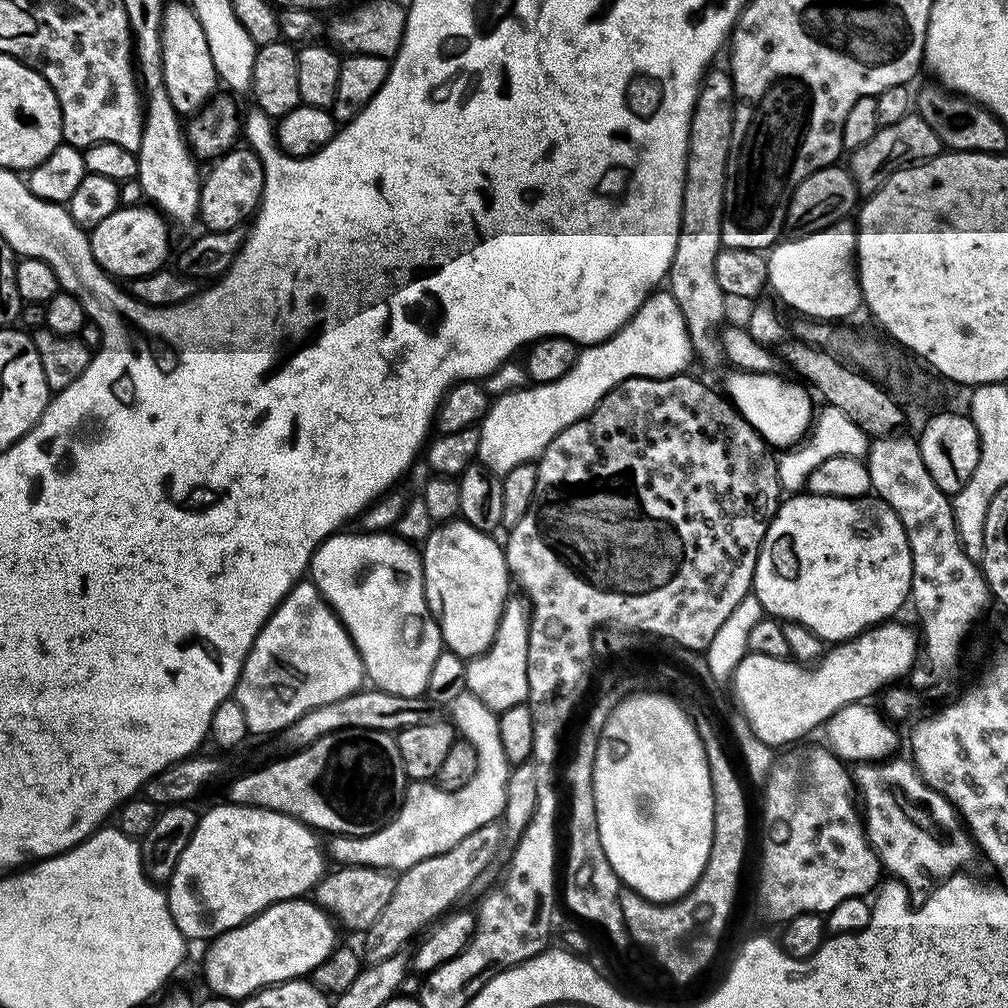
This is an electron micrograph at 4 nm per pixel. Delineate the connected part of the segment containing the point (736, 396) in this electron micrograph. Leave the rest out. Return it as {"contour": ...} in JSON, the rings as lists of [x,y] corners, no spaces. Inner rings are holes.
{"contour":[[[732,370],[724,380],[723,391],[750,426],[773,449],[788,450],[809,435],[814,423],[813,393],[803,383],[791,384],[783,375]]]}

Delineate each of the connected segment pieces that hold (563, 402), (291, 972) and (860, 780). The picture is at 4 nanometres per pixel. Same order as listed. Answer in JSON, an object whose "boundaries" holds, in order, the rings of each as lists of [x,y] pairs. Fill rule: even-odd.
{"boundaries":[[[[657,290],[648,297],[632,319],[616,331],[611,338],[601,344],[585,347],[579,353],[574,366],[562,378],[558,378],[549,384],[532,384],[528,388],[520,388],[517,392],[508,392],[491,401],[488,412],[478,427],[480,430],[479,463],[489,468],[491,472],[503,474],[514,470],[514,466],[531,464],[550,446],[550,442],[566,426],[578,422],[596,408],[597,402],[614,386],[618,386],[624,380],[635,376],[649,376],[655,380],[661,376],[678,376],[685,371],[688,363],[693,363],[694,353],[692,343],[686,330],[686,322],[682,318],[682,310],[678,310],[678,302],[674,302],[672,295],[667,290]]],[[[285,898],[282,902],[271,904],[245,924],[226,930],[205,947],[208,948],[204,952],[204,980],[209,988],[207,991],[223,996],[225,1000],[240,1002],[245,996],[252,996],[262,988],[307,977],[338,946],[336,932],[338,933],[338,928],[332,917],[311,899]]],[[[889,758],[883,762],[860,762],[854,768],[854,784],[858,789],[859,799],[862,801],[862,819],[864,831],[868,834],[868,843],[871,844],[879,858],[883,871],[899,883],[908,885],[909,889],[916,890],[927,882],[931,876],[947,878],[955,876],[978,856],[978,849],[956,807],[938,790],[934,790],[920,776],[920,771],[911,759],[896,760]]]]}

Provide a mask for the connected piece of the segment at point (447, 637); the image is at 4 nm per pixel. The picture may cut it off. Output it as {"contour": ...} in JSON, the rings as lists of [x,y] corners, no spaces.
{"contour":[[[457,518],[433,527],[422,544],[428,609],[440,627],[443,647],[465,658],[481,656],[491,647],[510,597],[508,564],[496,538]]]}

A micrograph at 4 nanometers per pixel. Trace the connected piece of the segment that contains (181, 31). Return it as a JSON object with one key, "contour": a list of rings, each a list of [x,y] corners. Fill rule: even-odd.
{"contour":[[[169,3],[163,11],[160,24],[162,78],[170,102],[180,114],[195,114],[212,99],[218,88],[214,70],[214,58],[210,58],[210,46],[202,22],[187,3]]]}

